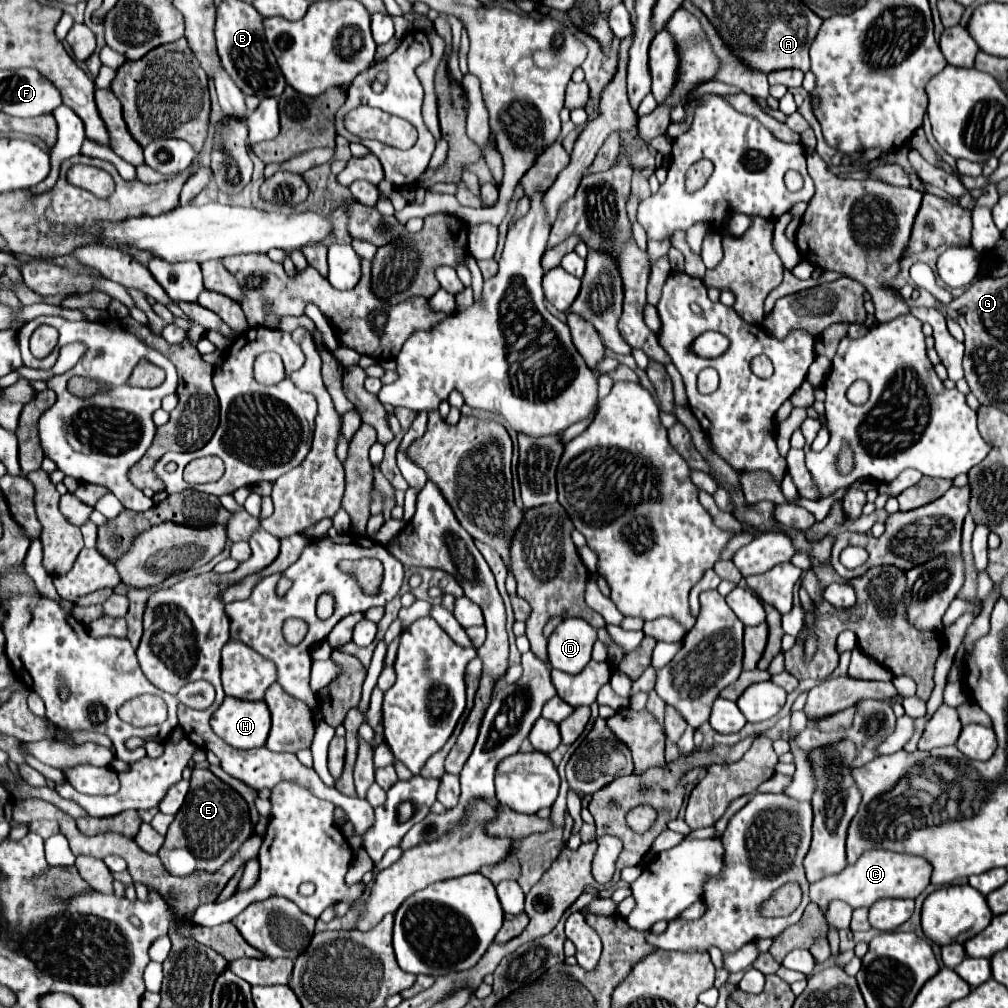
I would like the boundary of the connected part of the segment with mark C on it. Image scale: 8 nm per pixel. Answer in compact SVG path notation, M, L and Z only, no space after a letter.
M873 849L863 853L855 865L847 865L841 873L823 877L821 881L813 883L811 901L817 903L819 909L825 909L829 907L831 901L839 899L857 909L857 907L871 907L875 901L887 897L915 899L929 885L929 877L931 877L931 865L923 857Z

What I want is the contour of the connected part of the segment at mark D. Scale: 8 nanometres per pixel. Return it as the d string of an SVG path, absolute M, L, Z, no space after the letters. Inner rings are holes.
M565 619L549 637L549 663L563 673L581 673L591 661L597 631L581 619Z

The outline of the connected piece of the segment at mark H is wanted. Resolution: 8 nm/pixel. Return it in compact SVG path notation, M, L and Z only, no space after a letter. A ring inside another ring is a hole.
M225 697L211 717L213 731L235 749L263 747L271 729L271 715L265 701L243 701Z

